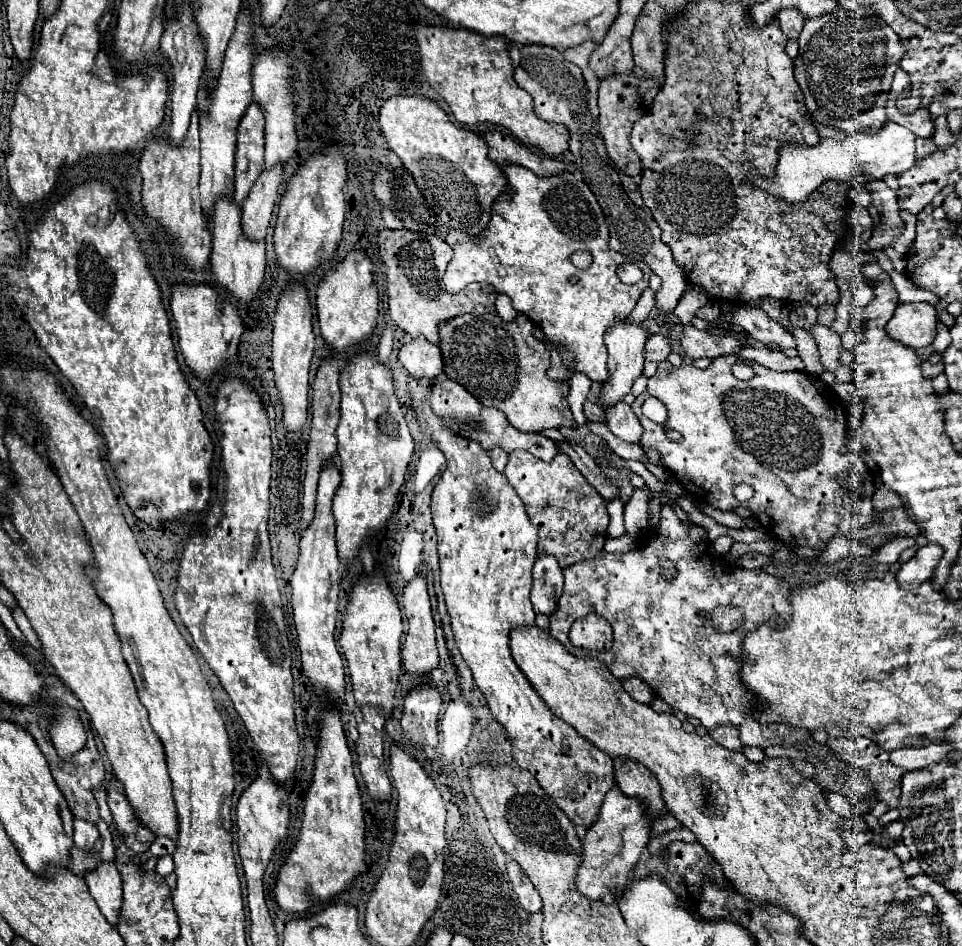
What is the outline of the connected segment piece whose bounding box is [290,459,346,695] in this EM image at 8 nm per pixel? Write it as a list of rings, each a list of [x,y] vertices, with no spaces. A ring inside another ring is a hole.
[[[332,459],[320,471],[316,513],[312,523],[302,531],[298,565],[290,579],[290,587],[292,587],[294,625],[298,631],[298,647],[302,653],[302,669],[314,687],[344,695],[344,685],[346,685],[344,665],[334,641],[336,615],[338,615],[338,591],[340,591],[340,559],[336,549],[336,523],[332,515],[332,499],[340,483],[342,483],[342,475],[336,465],[336,459]]]

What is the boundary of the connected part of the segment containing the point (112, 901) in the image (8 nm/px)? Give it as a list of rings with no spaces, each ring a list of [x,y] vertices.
[[[102,861],[98,869],[84,877],[86,885],[90,889],[90,895],[98,903],[100,911],[112,921],[112,925],[118,925],[120,905],[122,905],[122,879],[112,861]]]

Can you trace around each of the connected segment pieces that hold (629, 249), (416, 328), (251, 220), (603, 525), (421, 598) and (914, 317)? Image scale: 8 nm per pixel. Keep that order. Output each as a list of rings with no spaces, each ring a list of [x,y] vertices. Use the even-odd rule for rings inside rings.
[[[524,45],[524,47],[510,47],[510,59],[514,65],[514,81],[532,95],[536,115],[544,121],[562,123],[570,129],[570,151],[574,155],[574,161],[584,177],[584,181],[590,185],[592,193],[596,195],[608,229],[610,229],[610,249],[618,251],[628,257],[636,257],[662,279],[662,289],[656,293],[656,307],[660,313],[672,313],[678,305],[680,295],[686,289],[684,271],[672,261],[672,251],[660,241],[660,227],[652,219],[650,213],[636,207],[628,195],[624,193],[620,185],[618,171],[614,169],[602,137],[598,137],[598,129],[592,121],[592,115],[588,111],[588,89],[582,77],[582,71],[578,65],[568,63],[562,53],[554,47],[542,47],[542,45]]]
[[[382,231],[378,235],[378,247],[382,261],[386,265],[386,281],[388,281],[388,311],[390,319],[402,327],[412,339],[426,337],[430,343],[440,343],[438,325],[444,321],[454,319],[462,313],[472,315],[484,315],[494,313],[494,301],[498,297],[496,289],[488,283],[474,283],[462,289],[456,295],[450,295],[444,289],[442,277],[446,271],[446,265],[452,261],[452,249],[450,245],[438,237],[438,235],[422,235],[418,231]],[[404,255],[404,259],[402,259]]]
[[[274,165],[272,169],[264,167],[264,171],[258,175],[256,183],[252,185],[248,197],[242,203],[242,229],[248,239],[264,239],[266,237],[266,229],[272,219],[272,211],[276,205],[280,185],[282,185],[282,165]]]
[[[514,451],[510,453],[504,475],[522,499],[528,519],[538,529],[538,557],[552,555],[558,565],[566,569],[574,563],[594,559],[602,551],[610,523],[606,501],[576,469],[568,455],[558,453],[556,459],[544,463],[528,451]]]
[[[416,575],[402,591],[402,607],[404,617],[408,621],[408,633],[402,643],[402,665],[412,675],[424,675],[430,673],[438,665],[438,651],[436,651],[436,637],[434,637],[434,619],[430,609],[430,597],[426,591],[426,577]]]
[[[900,303],[896,313],[886,325],[890,339],[900,341],[906,347],[920,349],[934,341],[936,337],[936,309],[928,303]]]

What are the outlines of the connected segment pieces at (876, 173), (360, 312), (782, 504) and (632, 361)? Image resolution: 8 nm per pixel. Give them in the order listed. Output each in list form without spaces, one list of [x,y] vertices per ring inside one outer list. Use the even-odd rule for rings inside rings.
[[[892,121],[884,123],[884,129],[878,133],[852,133],[844,141],[832,141],[824,139],[816,147],[794,147],[786,145],[780,151],[780,159],[776,165],[776,177],[770,179],[756,179],[756,185],[762,189],[772,191],[778,197],[784,197],[790,203],[806,201],[806,197],[828,179],[836,181],[852,181],[852,173],[856,165],[862,165],[864,175],[872,175],[876,179],[882,179],[890,173],[902,173],[910,169],[916,161],[916,135]]]
[[[360,249],[346,253],[342,261],[332,265],[320,279],[316,291],[316,313],[320,333],[328,345],[342,351],[370,337],[378,319],[378,293],[374,281],[374,263]]]
[[[736,355],[716,357],[716,359],[712,359],[710,367],[706,367],[706,369],[698,369],[698,367],[694,367],[694,365],[672,367],[668,361],[662,361],[662,363],[658,363],[658,371],[656,371],[656,375],[648,379],[648,387],[646,387],[646,391],[644,391],[642,395],[638,395],[636,401],[632,403],[632,411],[636,413],[640,425],[644,427],[644,435],[642,435],[642,437],[644,437],[644,447],[660,449],[660,455],[664,457],[664,465],[666,465],[666,469],[670,469],[670,473],[674,475],[674,479],[682,485],[682,489],[684,489],[690,497],[694,497],[694,501],[698,501],[700,505],[712,505],[712,507],[716,507],[716,509],[730,511],[730,509],[738,507],[738,501],[736,501],[736,497],[732,495],[734,485],[738,485],[738,483],[748,483],[748,485],[754,489],[752,499],[748,499],[748,503],[746,503],[748,509],[754,513],[754,517],[760,521],[760,525],[762,525],[768,533],[774,533],[774,537],[776,537],[778,541],[782,541],[784,545],[812,547],[812,549],[820,549],[820,553],[822,553],[822,549],[828,545],[828,541],[830,541],[832,537],[836,537],[836,535],[846,535],[850,541],[860,543],[860,541],[862,541],[860,531],[862,531],[864,527],[872,525],[872,523],[876,521],[876,517],[878,517],[878,511],[872,507],[874,479],[872,479],[872,475],[870,475],[870,469],[866,467],[866,463],[864,463],[858,455],[850,453],[848,447],[844,445],[844,439],[846,439],[846,409],[844,409],[844,403],[840,401],[840,397],[834,393],[832,387],[828,387],[820,377],[816,377],[816,375],[812,375],[812,373],[806,373],[806,371],[802,371],[802,373],[800,373],[800,371],[784,371],[784,373],[780,373],[780,371],[766,369],[766,367],[762,367],[762,365],[758,365],[758,363],[754,363],[754,361],[740,359],[740,357],[736,357]],[[736,361],[754,367],[756,375],[754,375],[750,381],[740,381],[740,379],[736,379],[736,377],[732,375],[732,371],[730,371],[730,367],[732,367]],[[648,397],[656,397],[656,399],[660,399],[660,401],[666,405],[666,409],[668,409],[668,421],[666,421],[666,427],[670,427],[670,429],[682,433],[684,439],[682,439],[680,443],[670,441],[670,439],[666,437],[666,431],[664,431],[662,425],[658,425],[658,423],[654,423],[654,421],[650,421],[650,419],[646,419],[646,417],[642,415],[642,403],[644,403]],[[840,471],[854,471],[854,473],[860,473],[864,479],[868,479],[868,483],[866,483],[866,491],[864,491],[864,493],[852,493],[852,491],[844,489],[844,487],[836,481],[836,475],[838,475]]]
[[[624,319],[624,321],[616,321],[616,325],[604,335],[604,339],[606,339],[606,347],[608,347],[608,379],[602,383],[596,405],[602,409],[608,409],[608,407],[620,403],[630,393],[634,381],[642,375],[644,343],[648,339],[648,331],[642,325],[630,325]]]

